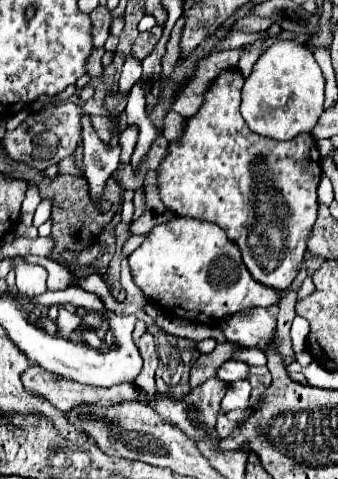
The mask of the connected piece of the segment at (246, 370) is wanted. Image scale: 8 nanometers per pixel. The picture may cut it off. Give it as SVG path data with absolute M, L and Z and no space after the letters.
M230 359L228 363L224 363L216 375L226 381L226 383L232 383L232 381L238 381L238 379L248 379L250 375L250 365L248 363L242 363L242 361L234 361Z

